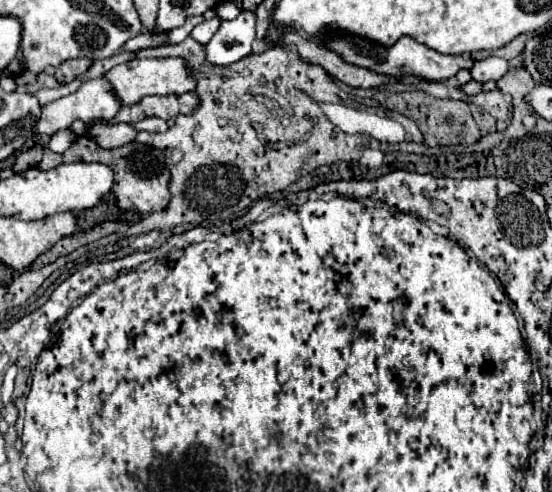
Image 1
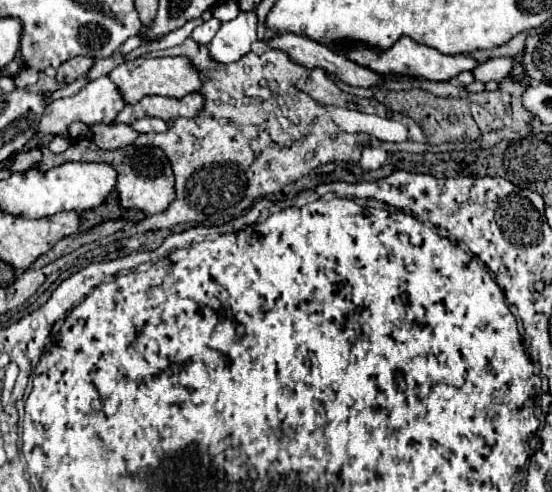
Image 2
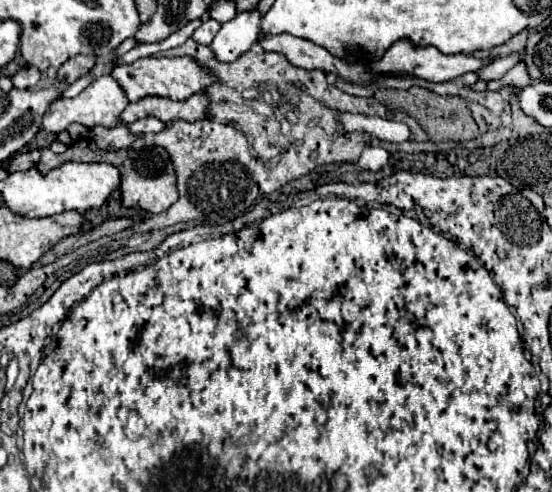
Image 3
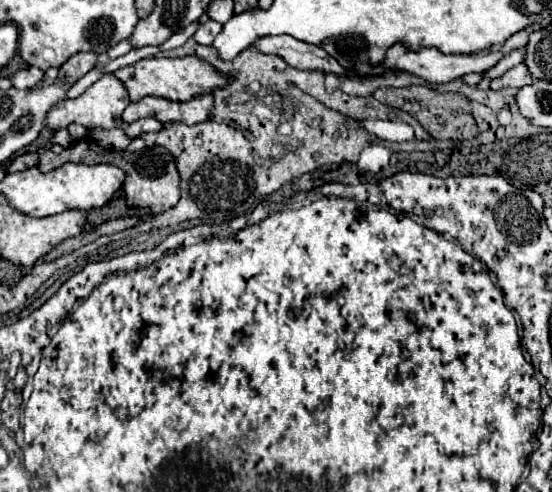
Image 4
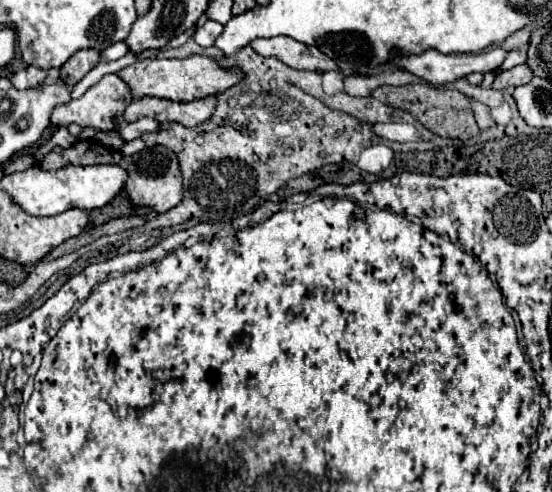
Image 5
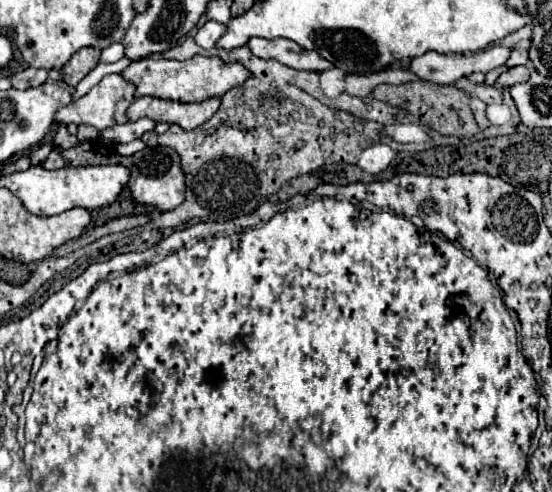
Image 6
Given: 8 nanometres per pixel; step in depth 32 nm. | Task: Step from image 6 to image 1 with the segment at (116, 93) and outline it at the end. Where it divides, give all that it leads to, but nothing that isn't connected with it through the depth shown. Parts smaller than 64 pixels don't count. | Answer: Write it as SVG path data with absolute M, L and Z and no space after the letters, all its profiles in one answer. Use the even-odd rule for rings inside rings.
M104 78L84 80L82 86L76 92L72 92L72 94L68 94L64 98L58 98L58 100L42 106L42 114L40 114L40 120L36 122L34 132L36 134L48 134L48 136L52 136L58 130L68 128L76 118L80 118L82 122L90 122L90 120L112 120L118 110L120 110L120 102L118 102L116 94L112 92L112 86Z

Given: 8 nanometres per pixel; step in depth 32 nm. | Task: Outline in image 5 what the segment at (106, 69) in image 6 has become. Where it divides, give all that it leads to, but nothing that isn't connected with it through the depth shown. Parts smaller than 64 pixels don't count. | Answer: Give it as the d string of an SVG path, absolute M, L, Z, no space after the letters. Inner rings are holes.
M148 50L148 52L140 52L140 54L130 52L130 54L126 54L126 56L122 56L122 58L114 60L114 62L98 62L98 64L96 64L96 66L94 66L72 90L70 90L70 96L72 96L72 98L80 98L80 96L82 96L90 86L94 86L104 74L120 72L122 68L134 64L138 58L144 60L144 58L154 58L154 56L156 56L156 50Z

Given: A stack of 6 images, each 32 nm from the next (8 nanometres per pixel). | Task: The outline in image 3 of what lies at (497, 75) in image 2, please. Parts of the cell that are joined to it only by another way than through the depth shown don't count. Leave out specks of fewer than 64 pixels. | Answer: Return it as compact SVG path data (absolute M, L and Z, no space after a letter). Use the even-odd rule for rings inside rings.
M510 54L510 56L504 56L504 58L496 58L496 60L492 60L492 64L486 64L486 66L480 68L480 72L476 72L476 74L478 74L478 78L484 80L484 82L498 80L498 78L502 78L518 60L520 60L518 54Z

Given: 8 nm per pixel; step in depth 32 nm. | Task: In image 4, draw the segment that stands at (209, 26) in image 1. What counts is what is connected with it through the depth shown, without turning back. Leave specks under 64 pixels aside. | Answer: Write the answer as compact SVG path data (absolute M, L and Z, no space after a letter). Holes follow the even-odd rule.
M208 20L206 24L202 24L202 26L196 30L196 34L194 34L192 38L194 38L198 44L210 46L220 30L222 30L222 24L218 24L218 22L214 22L214 20Z

